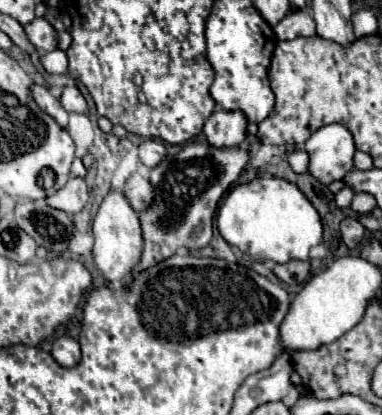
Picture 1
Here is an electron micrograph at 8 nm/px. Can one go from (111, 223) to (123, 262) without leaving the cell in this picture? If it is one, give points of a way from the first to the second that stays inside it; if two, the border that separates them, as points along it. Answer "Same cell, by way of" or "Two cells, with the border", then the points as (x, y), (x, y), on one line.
Same cell, by way of (122, 236)

